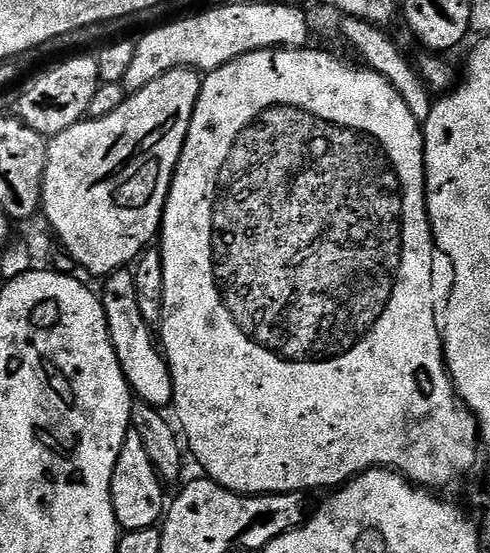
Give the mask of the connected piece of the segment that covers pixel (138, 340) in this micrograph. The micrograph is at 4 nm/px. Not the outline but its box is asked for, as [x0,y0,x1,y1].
[99,269,173,408]

